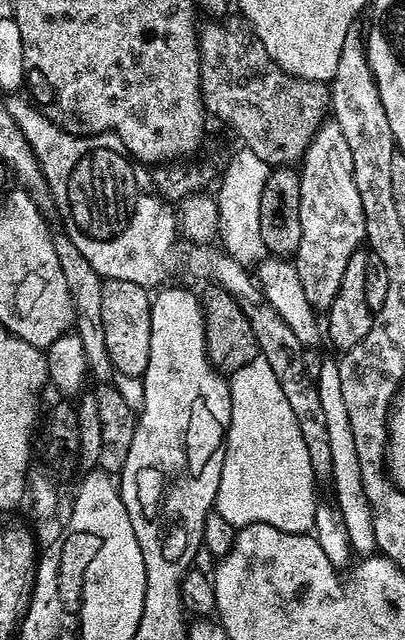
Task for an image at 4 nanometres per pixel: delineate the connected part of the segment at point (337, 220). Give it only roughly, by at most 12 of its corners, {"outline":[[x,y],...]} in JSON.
{"outline":[[341,125],[301,160],[293,264],[314,309],[331,306],[367,238]]}

